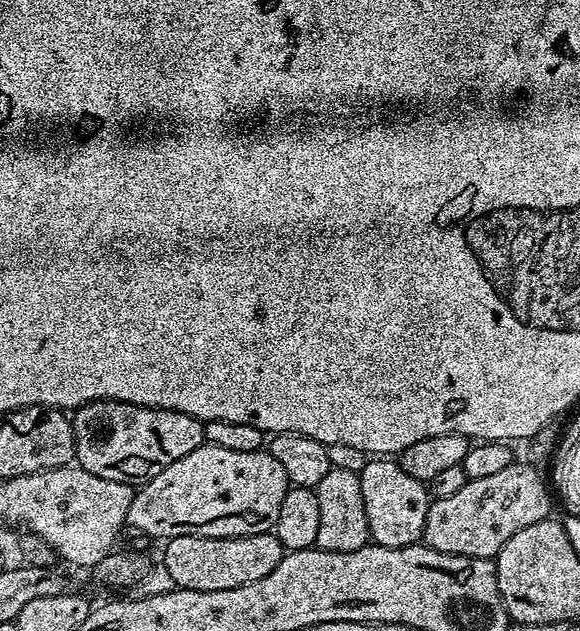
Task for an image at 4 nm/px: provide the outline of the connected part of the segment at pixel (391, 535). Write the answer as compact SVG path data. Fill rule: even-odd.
M394 458L367 459L364 470L358 473L358 477L360 494L364 494L364 514L368 514L371 541L389 548L403 548L419 543L432 503L427 485L412 478L412 474L408 474L408 470L404 470Z

